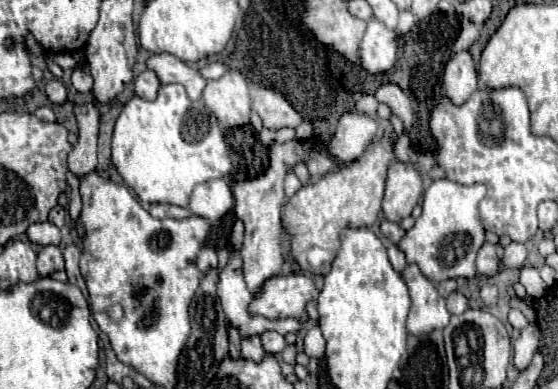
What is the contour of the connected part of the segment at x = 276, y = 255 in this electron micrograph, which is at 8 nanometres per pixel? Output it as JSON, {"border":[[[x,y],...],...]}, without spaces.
{"border":[[[273,144],[269,148],[271,164],[263,178],[255,178],[251,182],[237,182],[233,186],[235,198],[235,214],[245,222],[245,240],[243,240],[243,276],[247,280],[247,288],[253,296],[261,292],[261,286],[267,278],[279,276],[283,270],[283,256],[279,252],[279,214],[285,202],[283,194],[283,178],[289,172],[287,168],[303,160],[301,144]]]}

